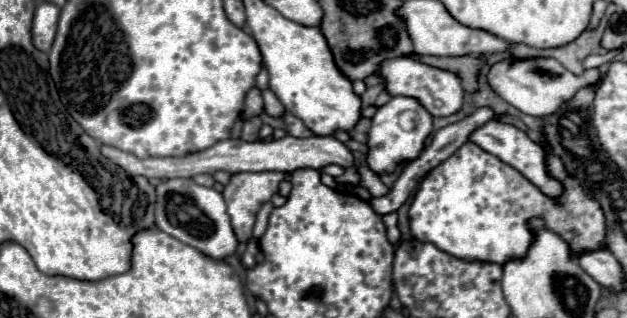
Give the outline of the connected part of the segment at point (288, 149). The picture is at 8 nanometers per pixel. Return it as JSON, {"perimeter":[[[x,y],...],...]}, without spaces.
{"perimeter":[[[285,136],[281,140],[271,142],[243,142],[243,140],[225,140],[217,142],[217,146],[211,146],[209,150],[203,150],[201,154],[189,154],[189,156],[165,156],[165,158],[137,158],[129,152],[117,150],[113,146],[101,146],[101,154],[123,168],[131,176],[145,176],[145,178],[191,178],[195,174],[215,174],[217,170],[225,170],[229,174],[237,172],[263,172],[263,170],[275,170],[275,172],[295,172],[299,168],[315,168],[321,170],[327,164],[339,164],[343,168],[353,164],[353,156],[345,144],[341,144],[333,136],[313,136],[313,138],[295,138]]]}

